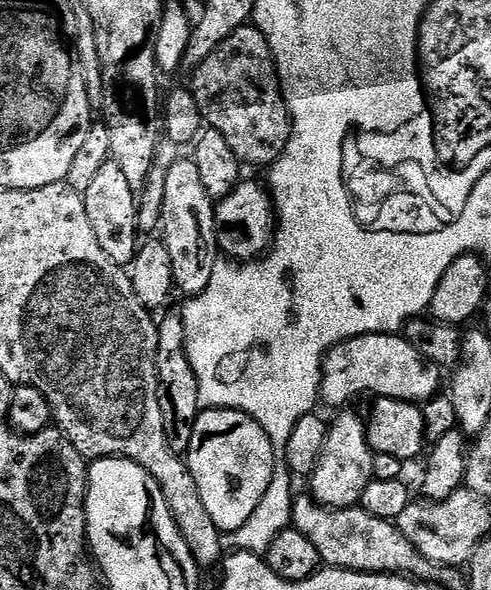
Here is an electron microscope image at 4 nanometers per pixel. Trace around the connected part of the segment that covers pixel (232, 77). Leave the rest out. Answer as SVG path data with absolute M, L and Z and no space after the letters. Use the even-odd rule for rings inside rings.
M244 25L225 37L193 71L193 77L189 90L195 94L204 124L229 141L229 149L233 149L240 164L252 163L267 169L276 163L291 136L291 115L283 100L269 41L265 41L258 27Z

